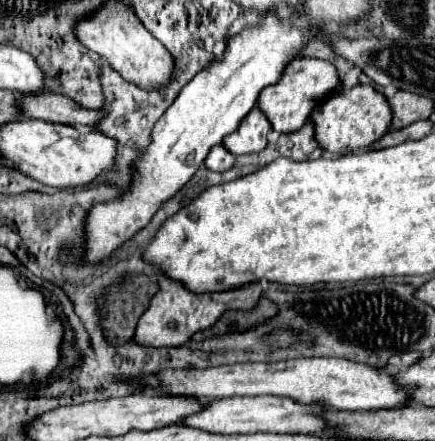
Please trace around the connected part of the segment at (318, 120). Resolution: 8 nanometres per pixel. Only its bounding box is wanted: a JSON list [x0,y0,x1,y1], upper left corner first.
[310,85,392,153]

